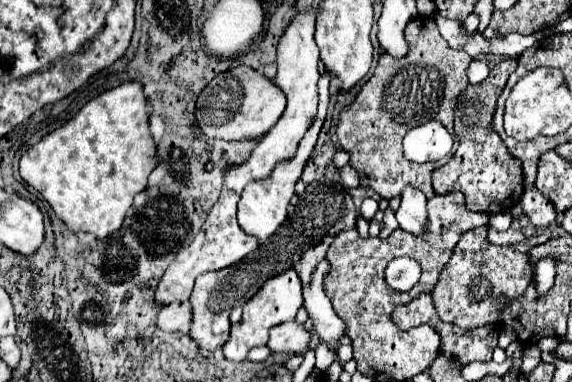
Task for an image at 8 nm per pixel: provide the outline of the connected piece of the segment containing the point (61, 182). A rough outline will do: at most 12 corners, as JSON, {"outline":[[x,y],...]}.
{"outline":[[143,85],[93,97],[19,173],[105,239],[147,187]]}

